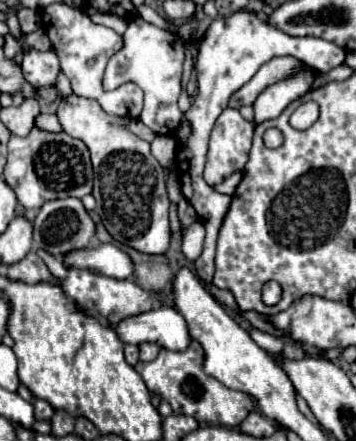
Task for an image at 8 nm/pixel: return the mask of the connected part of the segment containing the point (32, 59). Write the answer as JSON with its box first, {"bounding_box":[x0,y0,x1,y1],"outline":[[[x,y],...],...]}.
{"bounding_box":[21,50,61,88],"outline":[[[25,50],[21,68],[23,68],[25,80],[33,88],[55,86],[57,76],[61,74],[57,54],[47,54],[47,52],[37,52],[37,50]]]}

